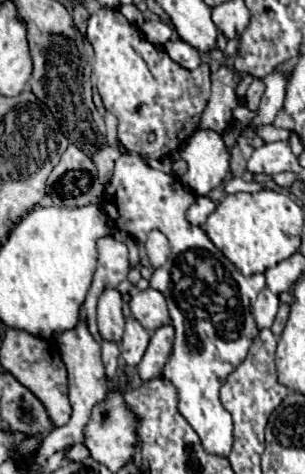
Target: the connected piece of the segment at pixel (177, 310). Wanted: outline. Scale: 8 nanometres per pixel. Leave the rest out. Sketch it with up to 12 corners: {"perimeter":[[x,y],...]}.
{"perimeter":[[123,153],[103,211],[139,245],[175,341],[161,377],[209,455],[233,447],[219,389],[259,329],[244,276],[189,225],[195,195]]}

